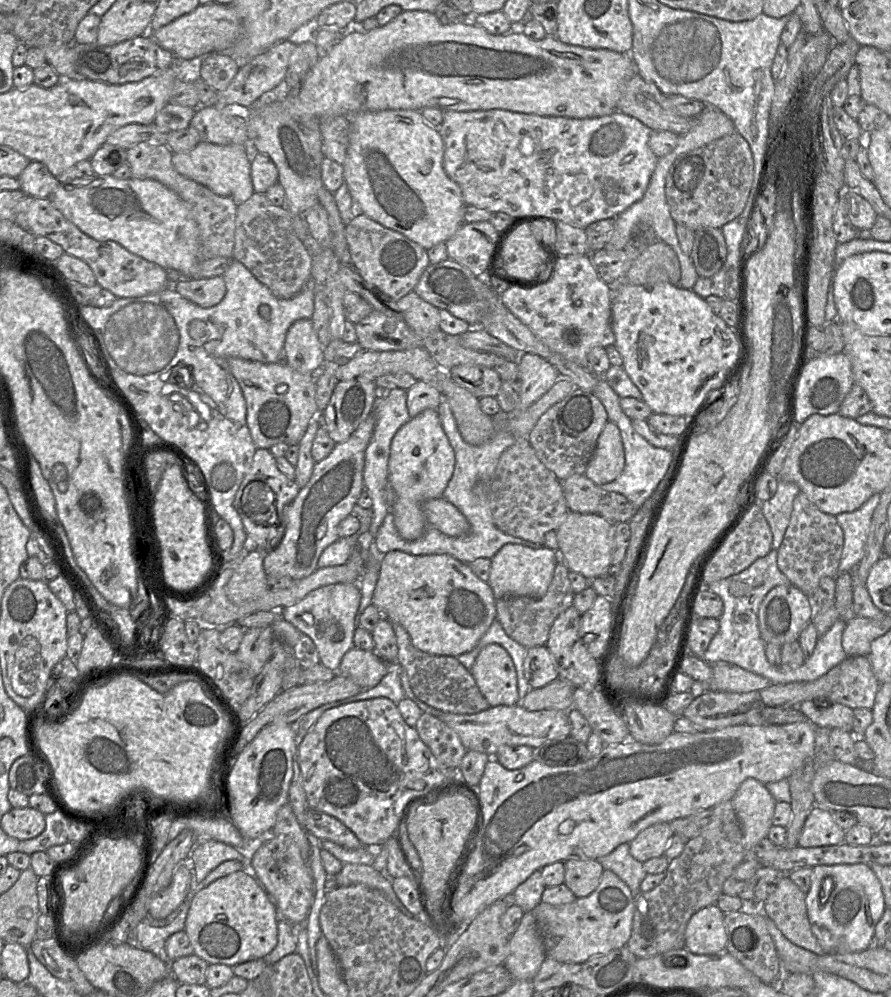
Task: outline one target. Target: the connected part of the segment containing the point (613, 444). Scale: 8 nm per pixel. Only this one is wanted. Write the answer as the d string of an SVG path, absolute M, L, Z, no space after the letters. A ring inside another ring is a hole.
M608 421L601 431L585 476L596 485L616 480L625 467L625 454L619 428Z

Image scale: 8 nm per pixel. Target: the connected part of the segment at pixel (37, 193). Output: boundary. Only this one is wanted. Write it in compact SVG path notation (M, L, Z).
M31 161L17 179L25 195L41 199L48 198L60 184L47 166L38 161Z

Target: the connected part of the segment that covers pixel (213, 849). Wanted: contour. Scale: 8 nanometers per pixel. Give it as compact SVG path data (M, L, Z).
M217 840L198 844L193 850L194 867L198 882L227 860L244 861L244 855L236 847Z

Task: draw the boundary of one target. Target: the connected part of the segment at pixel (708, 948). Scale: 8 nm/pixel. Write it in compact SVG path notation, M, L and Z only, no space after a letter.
M716 904L709 905L692 915L685 930L685 948L698 955L718 954L725 951L727 932L724 913Z

